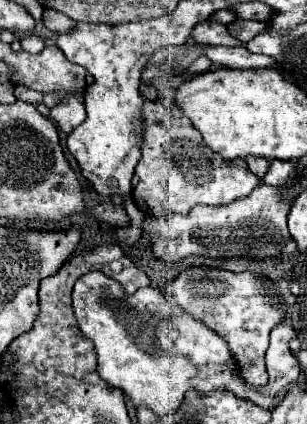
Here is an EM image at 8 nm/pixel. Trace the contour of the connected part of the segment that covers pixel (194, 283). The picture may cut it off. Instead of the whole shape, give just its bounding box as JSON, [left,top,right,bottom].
[172,268,284,386]

